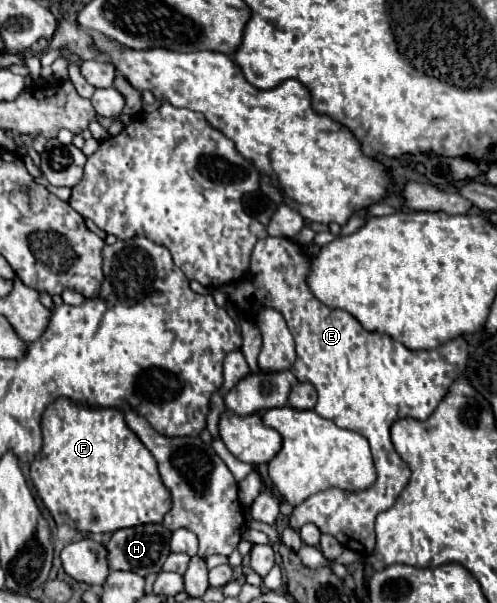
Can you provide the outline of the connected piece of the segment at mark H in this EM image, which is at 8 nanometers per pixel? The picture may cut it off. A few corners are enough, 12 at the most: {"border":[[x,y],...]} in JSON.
{"border":[[162,524],[116,530],[106,544],[110,570],[146,578],[170,554]]}

